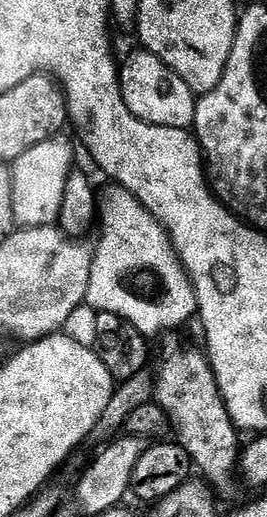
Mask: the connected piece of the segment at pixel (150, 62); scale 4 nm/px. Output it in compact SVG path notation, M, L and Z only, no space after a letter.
M138 49L138 52L120 67L120 82L124 105L140 121L151 123L157 127L165 127L170 131L185 131L194 126L194 105L196 96L188 84L178 76L160 57L151 51Z

